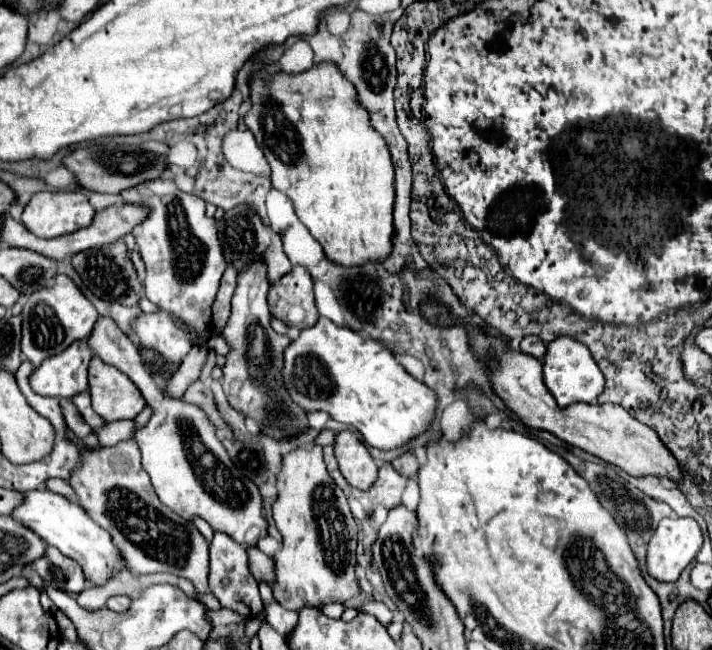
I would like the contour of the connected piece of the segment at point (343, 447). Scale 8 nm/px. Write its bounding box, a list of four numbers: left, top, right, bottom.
[334,431,378,489]

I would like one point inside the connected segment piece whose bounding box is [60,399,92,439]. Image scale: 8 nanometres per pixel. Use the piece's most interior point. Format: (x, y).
(73, 419)

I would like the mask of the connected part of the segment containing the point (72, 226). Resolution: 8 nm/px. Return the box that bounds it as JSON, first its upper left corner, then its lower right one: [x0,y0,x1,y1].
[22,191,94,237]

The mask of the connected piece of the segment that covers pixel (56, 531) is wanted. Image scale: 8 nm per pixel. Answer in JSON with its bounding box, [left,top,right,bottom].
[12,489,122,587]

